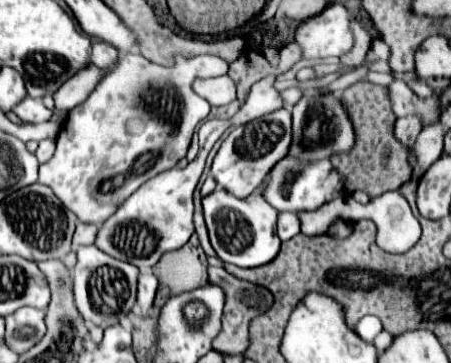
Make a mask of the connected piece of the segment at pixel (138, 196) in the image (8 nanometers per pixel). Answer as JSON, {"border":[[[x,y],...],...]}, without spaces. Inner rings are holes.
{"border":[[[206,120],[200,128],[200,152],[198,158],[194,162],[190,162],[184,170],[180,168],[172,168],[162,172],[160,176],[150,178],[146,184],[142,184],[118,210],[116,214],[112,214],[98,230],[96,234],[96,246],[100,250],[104,250],[108,256],[116,258],[116,260],[124,260],[130,262],[138,268],[150,268],[154,266],[160,256],[168,250],[178,250],[180,246],[184,246],[192,232],[194,232],[194,224],[192,224],[192,212],[194,212],[194,204],[192,204],[192,192],[200,180],[200,174],[204,170],[204,162],[208,152],[212,150],[216,136],[220,136],[224,130],[228,128],[226,122],[220,120]]]}

